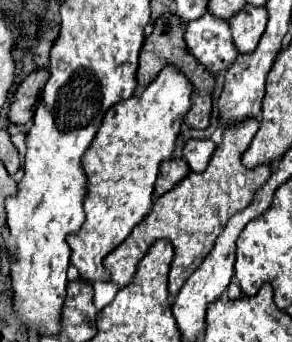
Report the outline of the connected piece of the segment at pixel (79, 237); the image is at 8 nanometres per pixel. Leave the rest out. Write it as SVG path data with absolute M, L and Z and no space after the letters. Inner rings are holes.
M168 64L168 68L164 68L140 96L136 96L134 100L120 100L106 112L102 126L96 132L96 136L82 160L86 176L88 176L88 196L84 200L86 222L82 224L82 228L76 236L66 238L68 246L72 248L70 262L78 268L80 278L110 280L108 272L102 266L102 260L118 244L122 244L128 238L128 234L132 232L132 228L150 212L158 166L164 160L172 158L172 152L176 150L176 140L178 140L180 128L184 124L184 116L188 114L190 108L192 108L192 82L184 76L184 72L180 72L176 66Z

